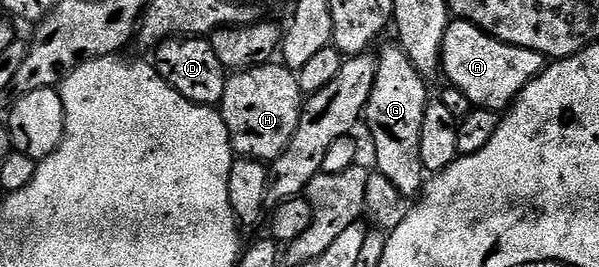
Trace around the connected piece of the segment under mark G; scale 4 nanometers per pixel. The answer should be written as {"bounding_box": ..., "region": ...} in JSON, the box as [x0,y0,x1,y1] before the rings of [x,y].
{"bounding_box":[365,44,429,200],"region":[[[398,44],[378,51],[377,57],[377,80],[369,96],[365,122],[371,125],[371,138],[375,141],[375,162],[379,165],[376,166],[378,173],[391,181],[404,199],[411,200],[425,186],[425,171],[421,164],[421,120],[425,116],[429,101],[428,83],[417,72],[417,68],[413,68],[409,56]]]}

